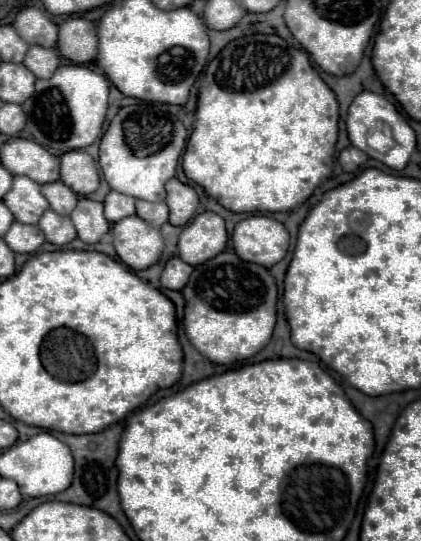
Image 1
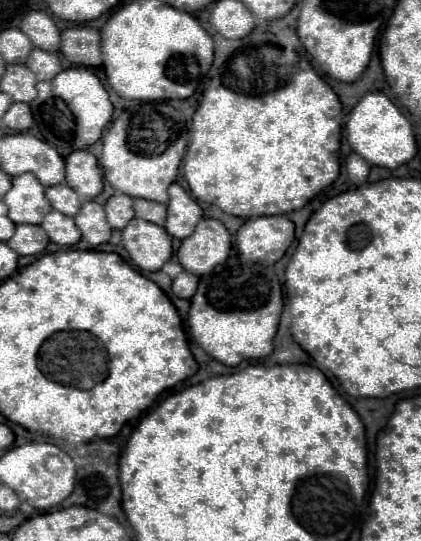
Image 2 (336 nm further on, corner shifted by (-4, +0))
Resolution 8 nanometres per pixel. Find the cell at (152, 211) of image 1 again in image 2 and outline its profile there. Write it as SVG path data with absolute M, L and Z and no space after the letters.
M138 198L136 200L136 216L144 218L148 222L154 222L158 226L166 224L166 206L154 200L146 200L146 198Z

